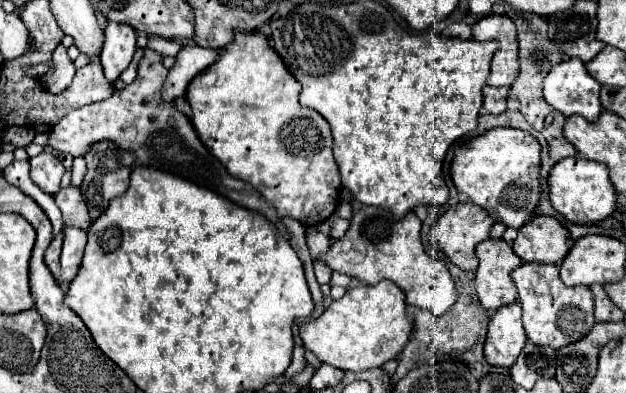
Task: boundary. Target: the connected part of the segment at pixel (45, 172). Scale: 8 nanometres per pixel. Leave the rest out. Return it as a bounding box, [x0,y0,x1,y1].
[29,152,65,194]

